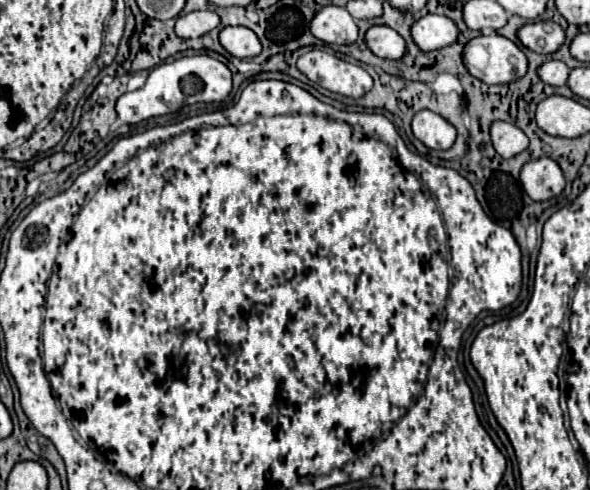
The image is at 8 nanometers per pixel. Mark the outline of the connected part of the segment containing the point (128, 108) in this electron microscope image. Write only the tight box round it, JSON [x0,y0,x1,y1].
[117,55,231,125]

